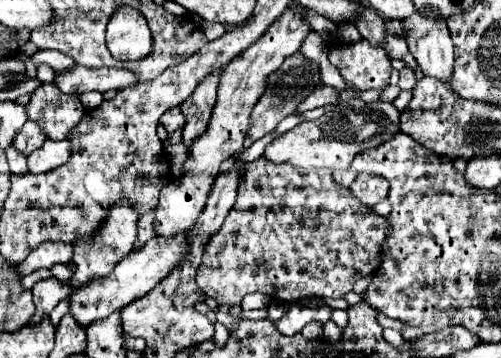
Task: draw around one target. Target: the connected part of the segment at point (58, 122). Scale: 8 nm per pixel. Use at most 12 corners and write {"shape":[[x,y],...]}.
{"shape":[[53,83],[39,85],[27,103],[29,119],[55,141],[85,115],[79,97]]}

